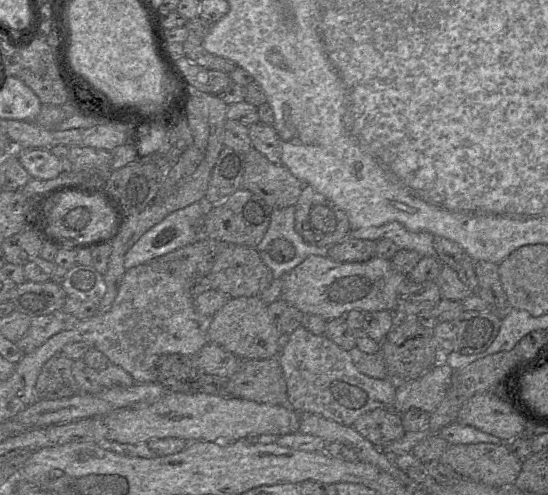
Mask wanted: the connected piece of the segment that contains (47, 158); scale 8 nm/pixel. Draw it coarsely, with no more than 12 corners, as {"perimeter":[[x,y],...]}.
{"perimeter":[[48,149],[21,150],[19,161],[31,178],[50,180],[61,160]]}

